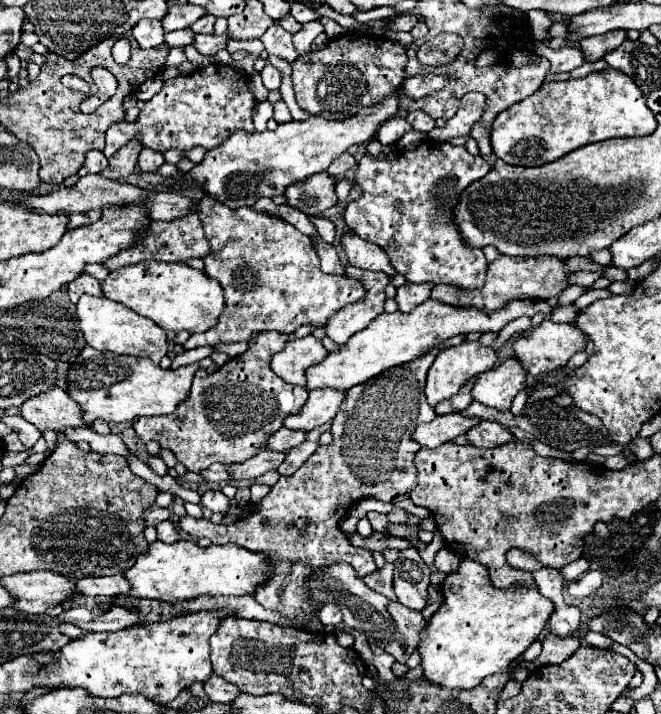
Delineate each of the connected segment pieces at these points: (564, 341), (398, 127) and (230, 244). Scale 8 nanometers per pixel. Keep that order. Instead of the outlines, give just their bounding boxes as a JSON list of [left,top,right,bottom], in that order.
[[514,319,588,377],[376,117,412,145],[182,197,366,349]]

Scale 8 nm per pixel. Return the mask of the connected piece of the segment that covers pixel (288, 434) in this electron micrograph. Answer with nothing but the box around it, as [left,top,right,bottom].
[268,427,306,452]

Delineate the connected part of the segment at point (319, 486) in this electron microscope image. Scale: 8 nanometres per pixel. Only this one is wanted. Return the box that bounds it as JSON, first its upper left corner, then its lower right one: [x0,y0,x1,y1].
[180,349,440,629]

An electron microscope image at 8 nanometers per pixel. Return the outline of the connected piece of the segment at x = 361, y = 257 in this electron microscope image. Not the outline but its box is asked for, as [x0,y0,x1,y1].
[342,233,396,297]

